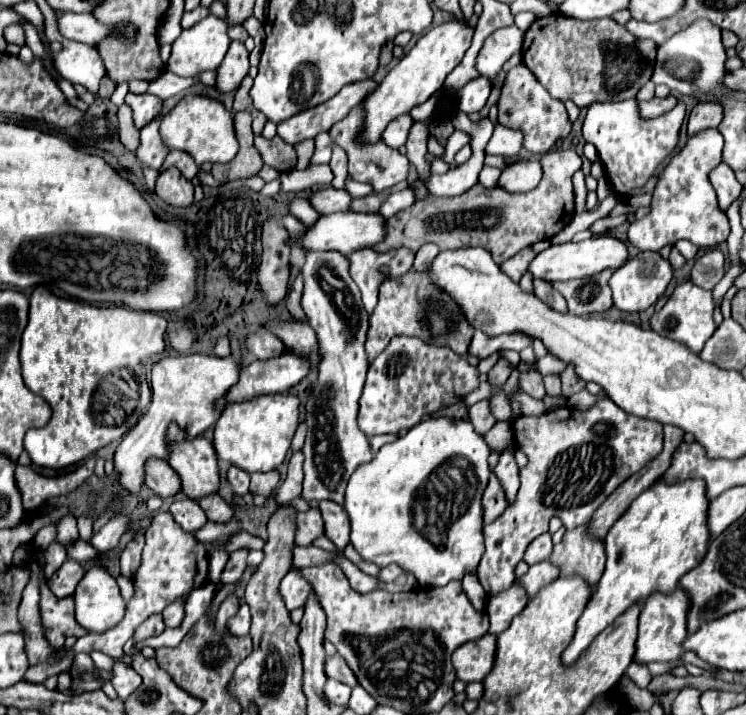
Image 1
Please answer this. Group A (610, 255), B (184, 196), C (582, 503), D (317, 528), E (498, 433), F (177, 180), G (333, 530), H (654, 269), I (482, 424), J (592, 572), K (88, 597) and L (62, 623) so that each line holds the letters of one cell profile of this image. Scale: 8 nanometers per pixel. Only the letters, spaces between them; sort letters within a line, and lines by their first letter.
A
B F
C
D
E
G
H
I
J
K
L

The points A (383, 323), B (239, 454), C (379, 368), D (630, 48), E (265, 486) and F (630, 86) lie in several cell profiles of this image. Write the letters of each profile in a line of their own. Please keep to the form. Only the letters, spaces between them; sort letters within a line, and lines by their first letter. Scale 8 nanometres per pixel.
A
B
C
D F
E

